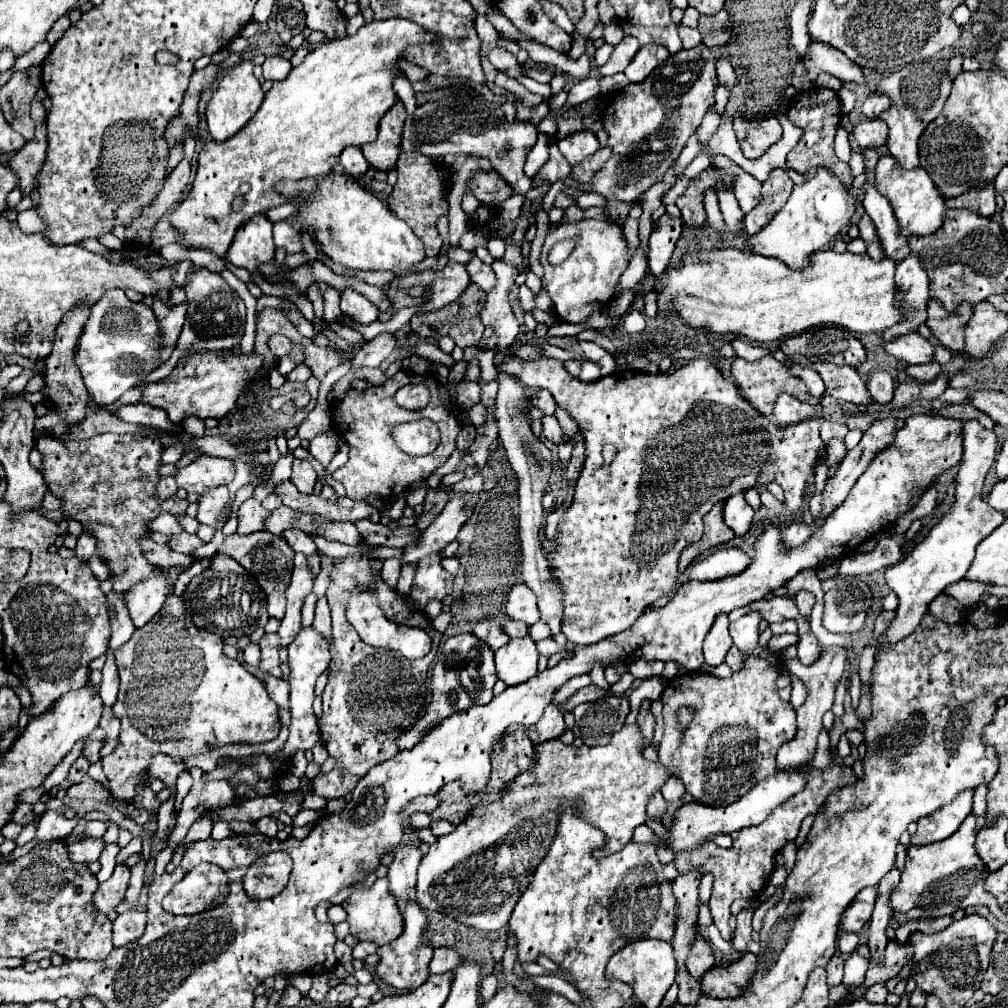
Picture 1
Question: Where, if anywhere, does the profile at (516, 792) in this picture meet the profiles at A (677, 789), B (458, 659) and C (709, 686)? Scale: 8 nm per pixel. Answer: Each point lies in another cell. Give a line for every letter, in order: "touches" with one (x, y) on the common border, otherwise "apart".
A: touches (665, 781)
B: apart
C: touches (665, 767)

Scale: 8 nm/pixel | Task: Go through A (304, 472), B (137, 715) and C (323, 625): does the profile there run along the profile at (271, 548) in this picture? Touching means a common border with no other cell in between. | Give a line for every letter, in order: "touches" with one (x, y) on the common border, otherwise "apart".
A: apart
B: apart
C: apart

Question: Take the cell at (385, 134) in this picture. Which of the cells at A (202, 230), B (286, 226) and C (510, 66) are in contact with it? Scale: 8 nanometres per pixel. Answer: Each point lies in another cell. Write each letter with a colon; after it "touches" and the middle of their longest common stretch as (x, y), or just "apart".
A: touches (378, 125)
B: apart
C: apart

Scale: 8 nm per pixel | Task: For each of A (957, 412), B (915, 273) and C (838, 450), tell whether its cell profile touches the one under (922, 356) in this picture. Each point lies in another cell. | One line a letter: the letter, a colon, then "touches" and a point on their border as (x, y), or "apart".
A: apart
B: touches (900, 336)
C: apart

